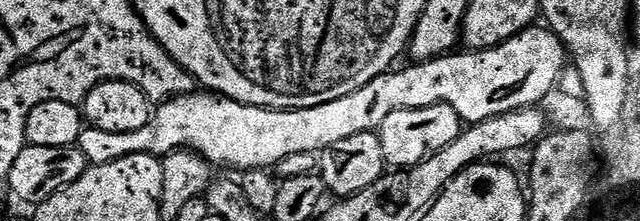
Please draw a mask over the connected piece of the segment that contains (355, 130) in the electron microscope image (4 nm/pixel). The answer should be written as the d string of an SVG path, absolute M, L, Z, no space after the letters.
M537 28L524 29L519 35L490 49L454 51L430 61L406 64L406 69L394 68L390 72L371 79L367 87L359 87L359 91L351 91L351 95L343 95L343 99L331 99L331 103L319 103L319 107L310 109L261 109L258 105L244 105L238 101L230 101L227 97L214 95L209 91L189 93L186 97L173 97L170 101L160 102L148 123L139 131L112 133L92 127L82 128L76 148L83 151L90 166L111 163L115 159L132 153L150 153L152 157L164 159L168 153L175 153L178 149L188 149L198 153L204 161L214 167L226 165L229 169L237 169L236 171L272 170L291 155L300 153L317 155L343 139L351 139L351 135L380 130L383 119L387 119L387 115L395 115L395 111L415 111L423 107L446 105L454 109L465 123L495 119L511 111L540 106L542 104L540 101L552 89L558 88L561 75L567 68L565 44L553 34L552 29Z

